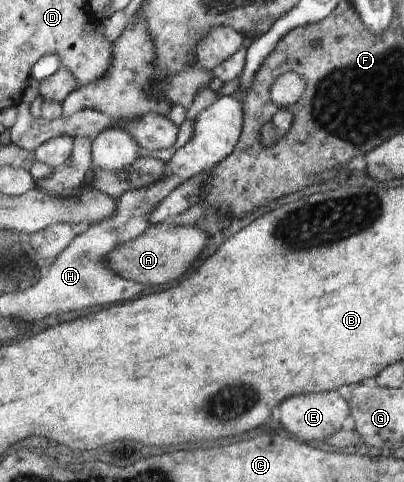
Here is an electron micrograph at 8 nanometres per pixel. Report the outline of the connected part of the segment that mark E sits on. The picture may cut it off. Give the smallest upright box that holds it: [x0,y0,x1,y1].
[279,391,350,442]

